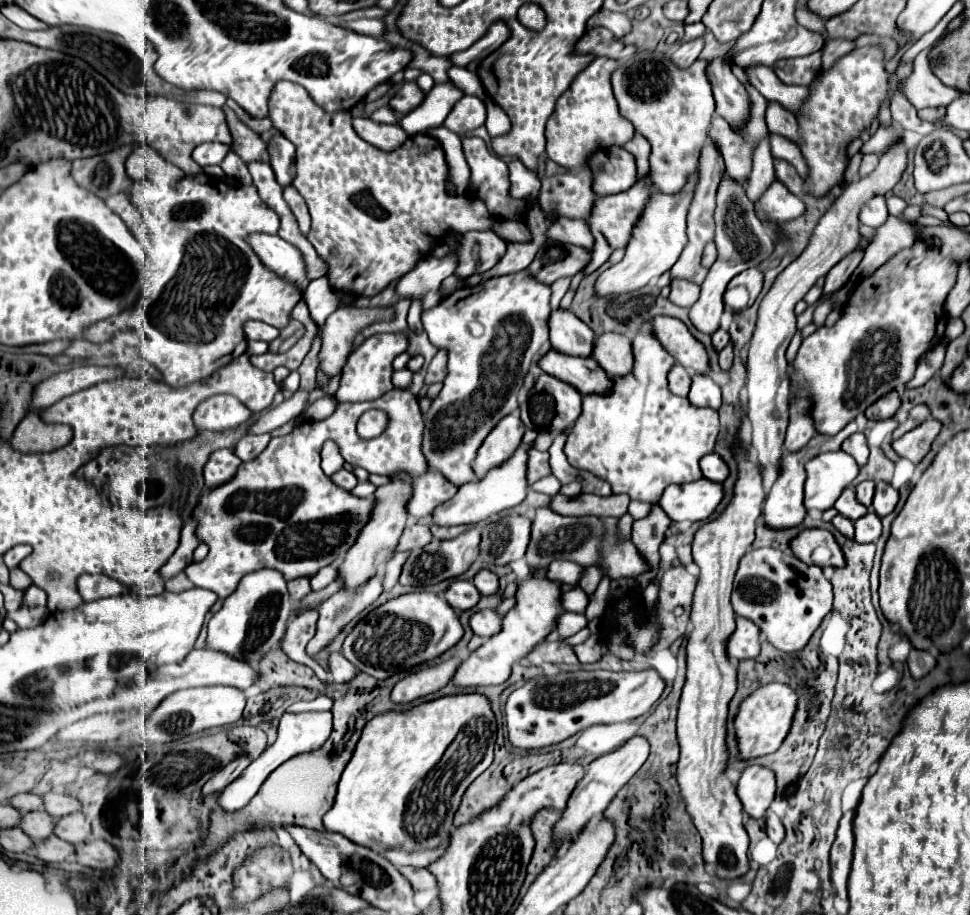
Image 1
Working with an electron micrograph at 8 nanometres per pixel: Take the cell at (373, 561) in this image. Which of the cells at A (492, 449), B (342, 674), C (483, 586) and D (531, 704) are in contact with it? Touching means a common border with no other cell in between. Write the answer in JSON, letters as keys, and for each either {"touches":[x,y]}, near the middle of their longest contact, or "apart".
{"A":"apart","B":"apart","C":"apart","D":"apart"}

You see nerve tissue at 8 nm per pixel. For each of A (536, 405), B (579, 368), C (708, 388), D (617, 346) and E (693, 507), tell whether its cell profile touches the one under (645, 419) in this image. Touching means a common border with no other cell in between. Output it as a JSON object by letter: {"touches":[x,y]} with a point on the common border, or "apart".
{"A":{"touches":[579,415]},"B":{"touches":[600,394]},"C":{"touches":[700,407]},"D":{"touches":[633,362]},"E":{"touches":[678,484]}}

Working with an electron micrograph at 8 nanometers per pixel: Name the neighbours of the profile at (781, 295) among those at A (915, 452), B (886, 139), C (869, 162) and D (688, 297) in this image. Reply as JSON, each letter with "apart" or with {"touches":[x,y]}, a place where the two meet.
{"A":"apart","B":{"touches":[891,144]},"C":{"touches":[873,169]},"D":"apart"}

